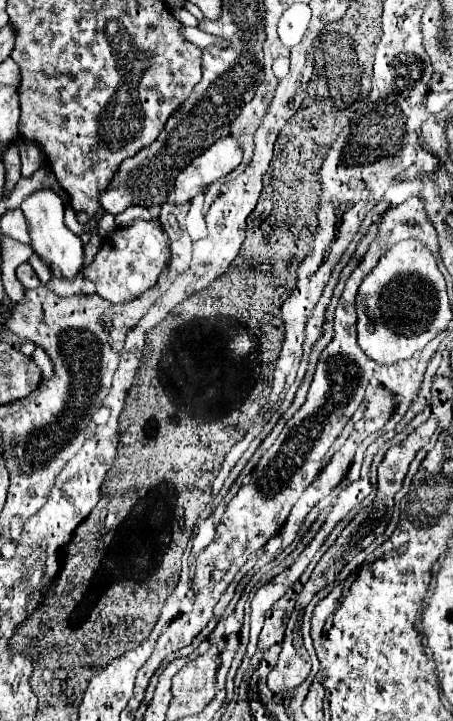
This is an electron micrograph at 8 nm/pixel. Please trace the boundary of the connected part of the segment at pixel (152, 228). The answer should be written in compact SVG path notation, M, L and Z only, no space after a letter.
M136 221L130 227L116 229L96 253L94 261L84 267L84 277L96 285L96 293L110 303L126 303L154 287L168 265L168 237L158 221Z

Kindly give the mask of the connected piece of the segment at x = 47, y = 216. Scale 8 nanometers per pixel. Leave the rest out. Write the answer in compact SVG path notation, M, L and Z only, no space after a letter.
M42 189L24 199L22 211L26 215L28 229L30 229L30 245L34 253L40 257L40 261L48 267L56 265L62 271L62 277L74 279L84 267L84 245L82 245L82 239L64 225L62 199L52 189Z

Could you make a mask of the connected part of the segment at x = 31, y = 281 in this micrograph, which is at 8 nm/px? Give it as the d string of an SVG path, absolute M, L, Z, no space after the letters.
M28 263L18 265L16 275L18 275L18 281L20 281L20 283L22 283L26 289L34 289L34 287L38 287L38 285L40 285L38 275L34 273L34 269L32 269Z

